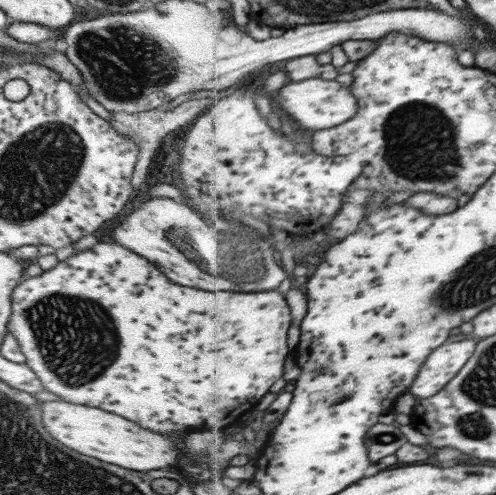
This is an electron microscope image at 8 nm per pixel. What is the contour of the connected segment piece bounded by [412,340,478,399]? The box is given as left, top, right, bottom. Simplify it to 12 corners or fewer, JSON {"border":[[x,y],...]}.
{"border":[[476,340],[445,344],[432,354],[412,392],[435,397],[460,374]]}

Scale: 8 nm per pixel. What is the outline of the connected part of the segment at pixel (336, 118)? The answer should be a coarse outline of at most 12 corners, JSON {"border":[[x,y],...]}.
{"border":[[337,79],[290,80],[276,97],[301,128],[331,129],[359,113]]}

